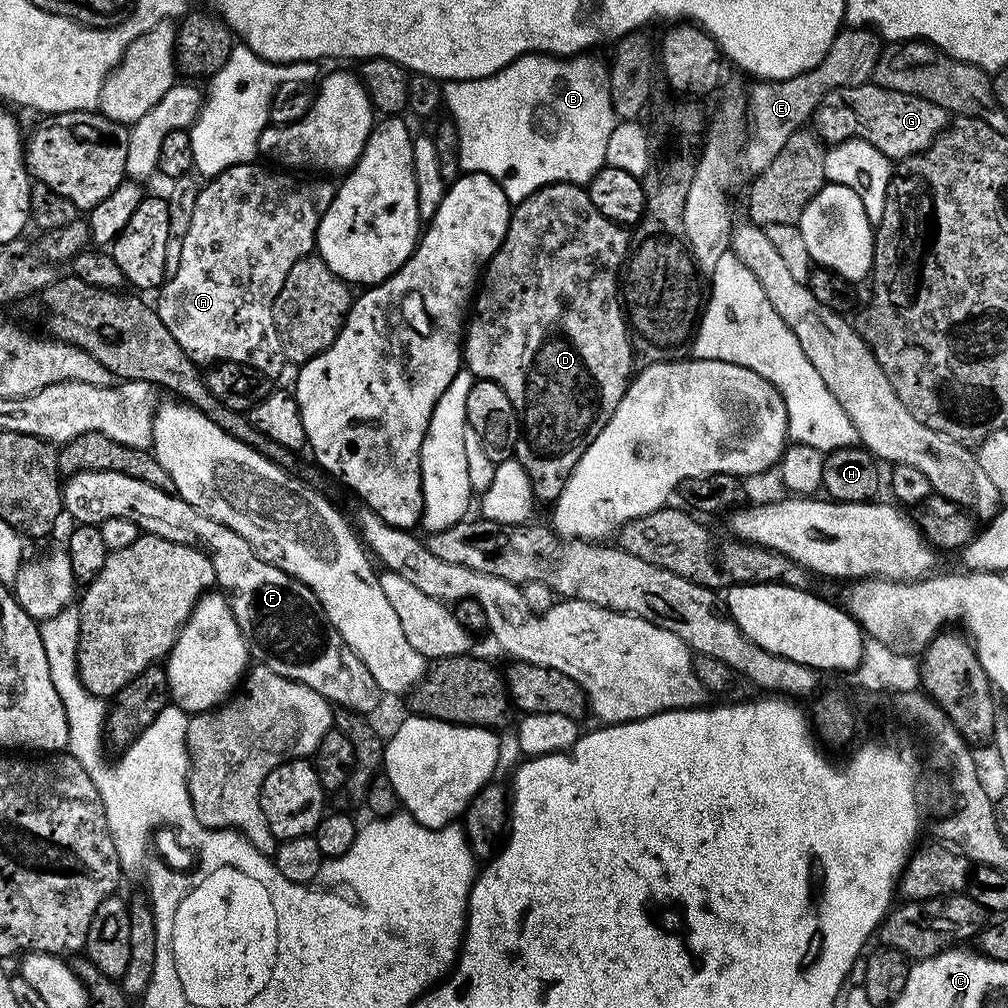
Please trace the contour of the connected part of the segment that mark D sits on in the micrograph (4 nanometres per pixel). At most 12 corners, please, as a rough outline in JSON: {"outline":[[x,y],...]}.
{"outline":[[579,184],[511,209],[462,364],[562,494],[634,375],[630,252]]}

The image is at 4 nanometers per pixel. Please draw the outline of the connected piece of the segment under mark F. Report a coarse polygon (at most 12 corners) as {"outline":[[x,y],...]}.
{"outline":[[107,468],[76,524],[202,549],[251,659],[372,714],[382,693],[301,580],[175,492]]}

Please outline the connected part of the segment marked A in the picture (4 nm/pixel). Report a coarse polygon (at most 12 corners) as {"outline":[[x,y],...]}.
{"outline":[[249,162],[199,189],[154,300],[197,365],[285,367],[274,302],[337,189]]}

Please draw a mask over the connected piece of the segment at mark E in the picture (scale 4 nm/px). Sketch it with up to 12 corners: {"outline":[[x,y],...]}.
{"outline":[[837,32],[794,78],[756,82],[742,164],[778,158],[790,134],[839,88],[871,81],[882,40]]}

